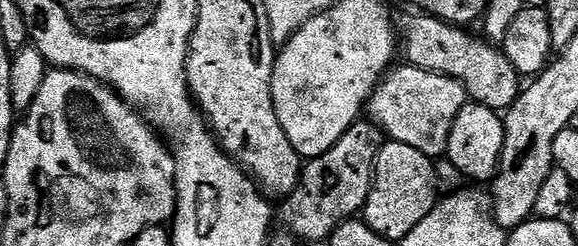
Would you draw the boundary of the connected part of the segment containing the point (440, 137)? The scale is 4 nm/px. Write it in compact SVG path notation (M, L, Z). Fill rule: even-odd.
M395 66L379 83L368 104L368 115L393 142L412 145L431 157L445 156L448 137L460 109L468 102L465 89L452 77L428 73L419 67Z

